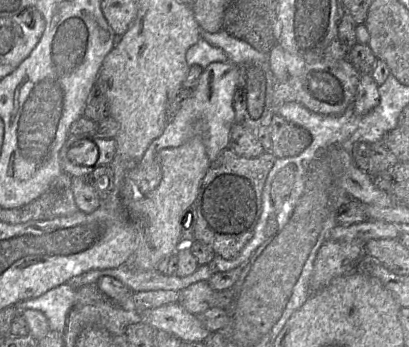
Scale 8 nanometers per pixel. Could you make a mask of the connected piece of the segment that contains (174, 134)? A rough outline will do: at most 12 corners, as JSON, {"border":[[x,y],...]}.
{"border":[[205,67],[192,94],[127,173],[122,205],[162,180],[159,152],[200,136],[211,162],[229,147],[240,67]]}

